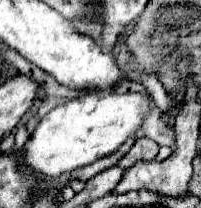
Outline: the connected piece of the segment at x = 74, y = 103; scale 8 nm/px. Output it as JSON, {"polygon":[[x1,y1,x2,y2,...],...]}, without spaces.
{"polygon":[[92,92,68,100,50,110,38,122,28,142,20,150,22,166,34,174,58,178,64,172,92,164,94,160,100,160,102,156,108,156,116,148,120,148,120,144,124,144,130,134,136,134,140,130,146,112,148,112,148,98,138,92,126,92,126,94]]}

